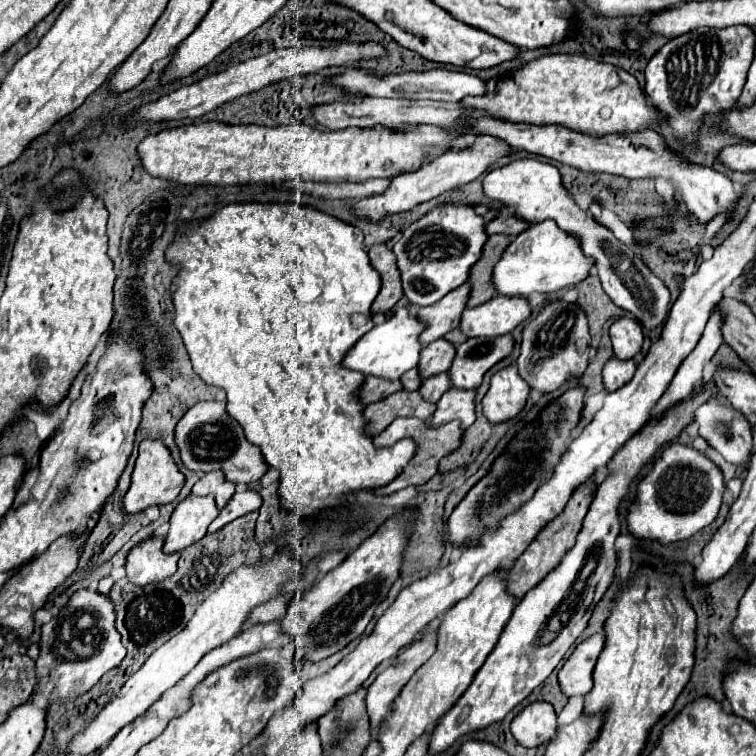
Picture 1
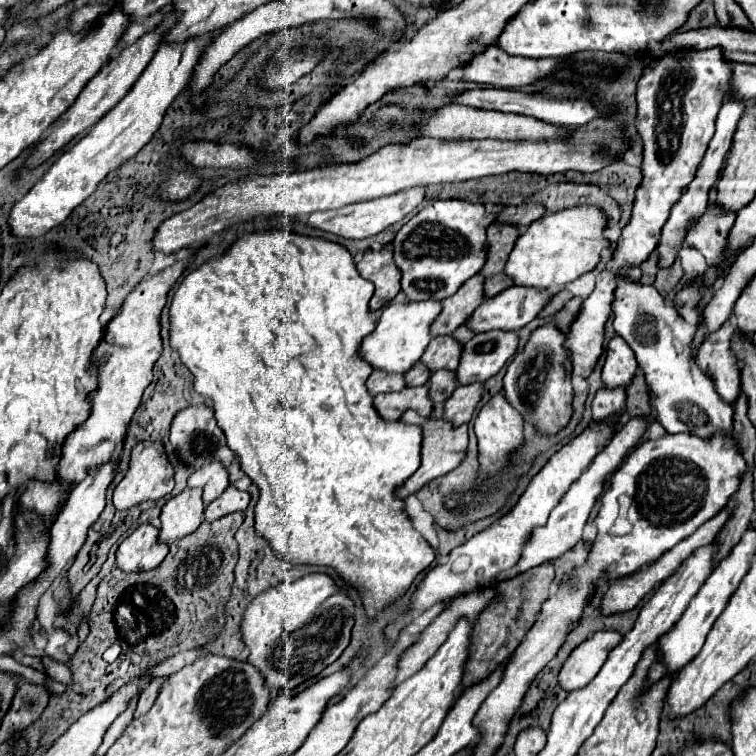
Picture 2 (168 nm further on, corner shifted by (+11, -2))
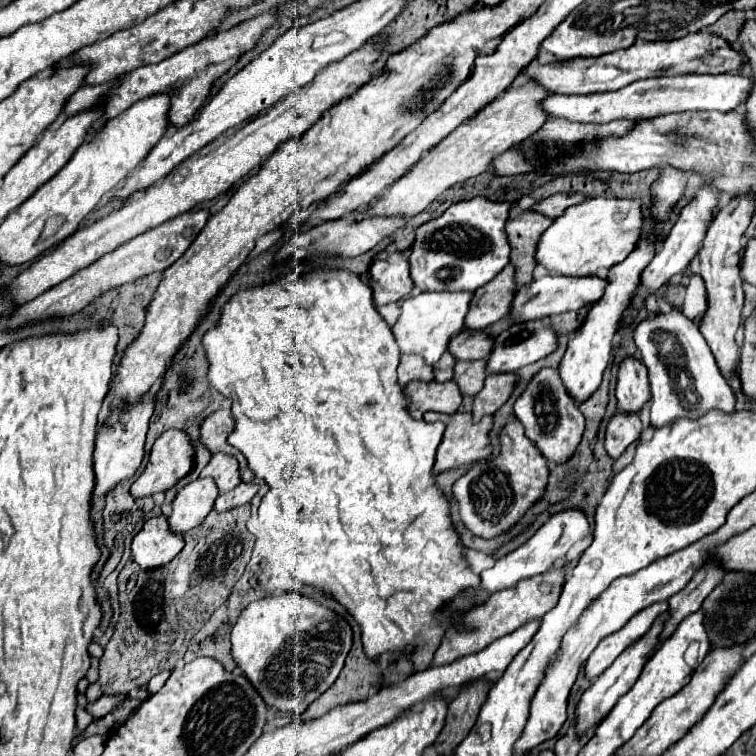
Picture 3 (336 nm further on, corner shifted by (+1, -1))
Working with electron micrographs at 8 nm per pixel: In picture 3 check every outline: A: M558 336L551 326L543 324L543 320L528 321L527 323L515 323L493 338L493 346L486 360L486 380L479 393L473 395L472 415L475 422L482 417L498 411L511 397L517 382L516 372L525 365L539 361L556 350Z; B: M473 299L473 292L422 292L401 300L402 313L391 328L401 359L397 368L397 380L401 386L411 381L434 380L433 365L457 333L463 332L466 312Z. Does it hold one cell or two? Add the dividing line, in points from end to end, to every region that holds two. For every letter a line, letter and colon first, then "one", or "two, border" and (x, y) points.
A: two, border (514, 372), (492, 372), (487, 374)
B: two, border (401, 355), (406, 353), (419, 355), (432, 366)

